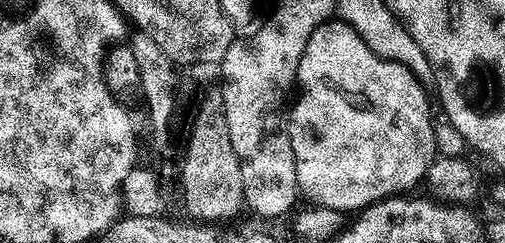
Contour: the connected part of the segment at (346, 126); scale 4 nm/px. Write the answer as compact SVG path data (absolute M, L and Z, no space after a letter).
M337 18L321 24L312 38L308 38L308 46L304 46L298 67L296 99L288 112L299 193L307 196L311 205L354 214L377 200L401 196L409 193L409 188L421 185L438 150L430 100L408 66L400 66L400 62L385 60L368 50L364 38L360 38L352 26Z

